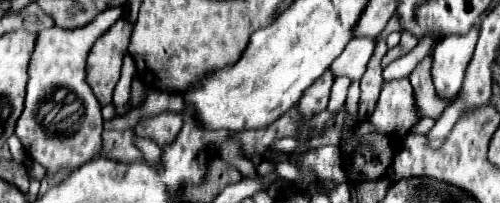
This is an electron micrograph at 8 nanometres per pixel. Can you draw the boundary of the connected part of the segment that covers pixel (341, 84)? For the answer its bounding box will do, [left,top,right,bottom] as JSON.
[327,76,352,113]

